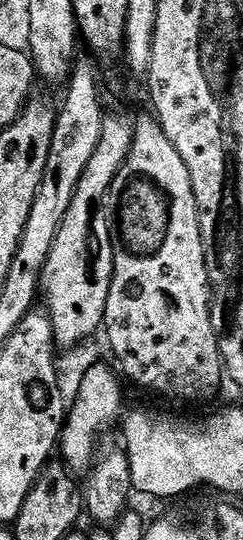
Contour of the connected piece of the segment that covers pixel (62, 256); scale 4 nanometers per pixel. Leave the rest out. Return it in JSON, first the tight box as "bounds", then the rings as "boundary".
{"bounds":[39,227,109,347],"boundary":[[[72,227],[63,228],[59,233],[53,249],[45,265],[41,269],[39,290],[46,295],[49,302],[46,306],[46,312],[50,318],[53,327],[54,342],[59,347],[72,347],[86,340],[92,333],[90,329],[90,309],[96,311],[103,310],[107,299],[109,282],[104,280],[99,284],[90,283],[90,265],[88,261],[88,241],[86,235],[77,236]]]}

